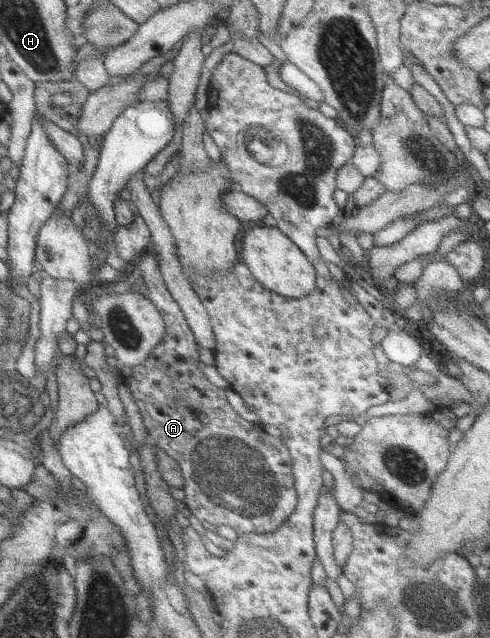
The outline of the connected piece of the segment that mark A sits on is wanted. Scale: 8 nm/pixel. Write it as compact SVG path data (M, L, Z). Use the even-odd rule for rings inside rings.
M152 254L139 257L132 265L140 269L139 280L146 284L147 299L161 314L165 333L142 364L125 366L118 370L119 380L128 387L150 442L177 462L183 480L182 509L200 523L207 522L214 527L228 526L237 536L274 532L292 514L296 505L291 460L285 444L280 437L265 433L260 425L242 419L227 403L224 390L212 385L198 369L198 352L193 334L182 311L168 294Z

